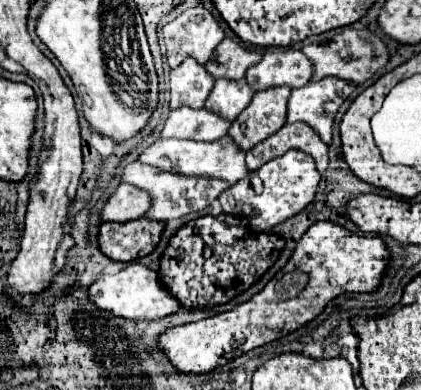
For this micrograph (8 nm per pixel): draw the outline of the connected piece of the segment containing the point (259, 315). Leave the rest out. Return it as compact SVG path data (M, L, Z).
M317 222L309 228L309 232L305 232L305 238L301 238L297 242L297 252L293 252L289 264L249 302L239 304L233 310L217 314L213 318L205 318L201 322L175 326L159 336L159 344L163 348L163 354L169 352L169 360L173 360L173 366L177 366L177 370L181 370L185 374L211 372L217 366L223 366L253 348L259 348L267 342L273 342L281 336L287 336L289 332L309 324L325 310L325 306L333 298L337 298L343 292L375 292L381 284L381 278L383 278L389 262L391 262L391 254L381 238L359 236L339 224L333 224L333 222Z

